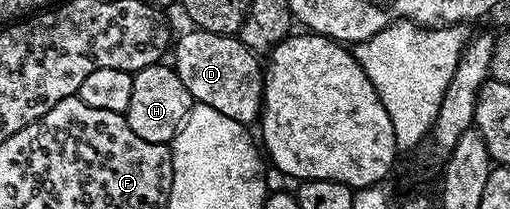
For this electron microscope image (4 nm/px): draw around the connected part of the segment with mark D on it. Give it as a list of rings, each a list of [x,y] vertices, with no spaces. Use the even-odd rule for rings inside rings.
[[[190,30],[173,44],[173,67],[185,82],[195,104],[213,106],[221,114],[248,126],[260,119],[263,111],[264,65],[256,53],[250,52],[240,42],[238,35],[209,33]],[[260,60],[260,64],[259,64]]]

